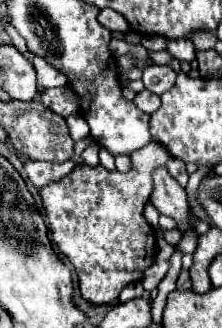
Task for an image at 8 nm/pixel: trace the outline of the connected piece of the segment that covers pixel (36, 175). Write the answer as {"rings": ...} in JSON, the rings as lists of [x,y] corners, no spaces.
{"rings":[[[68,159],[64,163],[46,163],[46,161],[26,161],[24,171],[28,179],[40,189],[50,181],[60,181],[74,169],[74,161]]]}

